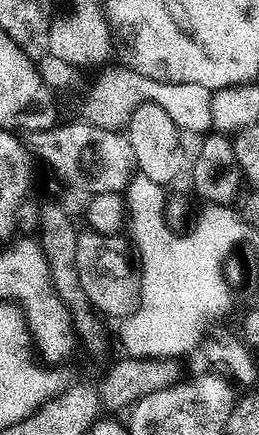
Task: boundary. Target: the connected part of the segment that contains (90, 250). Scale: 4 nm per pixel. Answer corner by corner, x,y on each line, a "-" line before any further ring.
80,232
75,238
75,266
81,287
87,300
104,318
122,319
134,309
139,296
137,269
129,252
128,242
124,238
123,242
119,235
86,232

